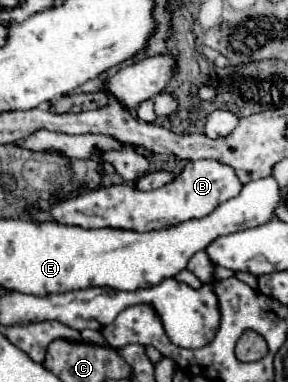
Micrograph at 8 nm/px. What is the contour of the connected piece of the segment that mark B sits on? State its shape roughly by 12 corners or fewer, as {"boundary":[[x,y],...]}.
{"boundary":[[187,162],[163,188],[99,186],[53,204],[67,226],[151,232],[241,192],[225,164]]}

